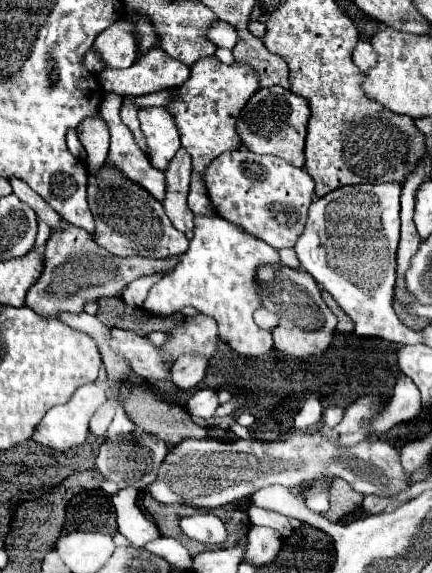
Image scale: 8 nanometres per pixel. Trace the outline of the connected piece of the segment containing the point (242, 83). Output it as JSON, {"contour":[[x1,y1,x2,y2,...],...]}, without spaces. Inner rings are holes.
{"contour":[[217,57,201,59,191,67,191,77,177,89,177,97,167,105,167,109,175,115,177,129,181,135,181,145,193,157,193,175,191,175,191,191,189,191,189,209,193,213,213,215,213,207,209,203,207,191,199,173,221,153,239,147,239,135,235,131,235,119,249,97,259,89,255,73,241,63,221,65]]}

